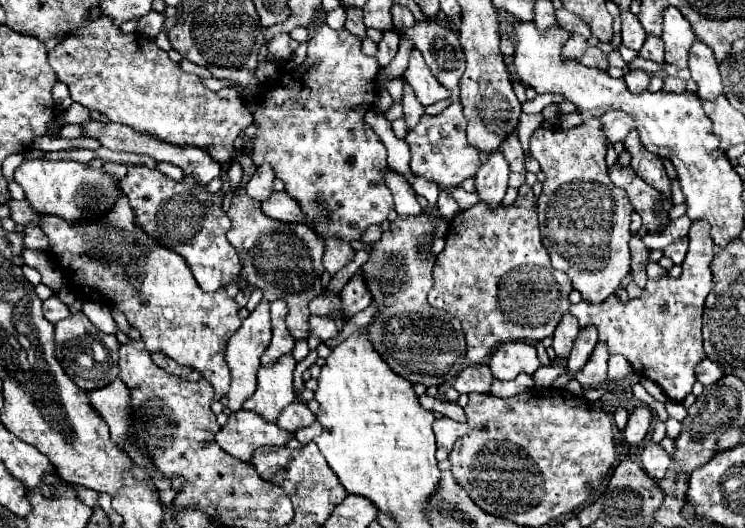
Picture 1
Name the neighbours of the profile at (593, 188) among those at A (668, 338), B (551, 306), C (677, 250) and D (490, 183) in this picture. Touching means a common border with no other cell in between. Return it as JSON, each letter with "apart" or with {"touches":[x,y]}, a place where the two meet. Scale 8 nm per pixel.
{"A":{"touches":[598,302]},"B":{"touches":[547,250]},"C":"apart","D":"apart"}

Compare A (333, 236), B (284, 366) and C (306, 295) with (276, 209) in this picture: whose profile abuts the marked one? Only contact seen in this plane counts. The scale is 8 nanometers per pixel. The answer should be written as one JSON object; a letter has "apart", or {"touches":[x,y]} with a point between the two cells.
{"A":{"touches":[297,202]},"B":"apart","C":{"touches":[276,218]}}

